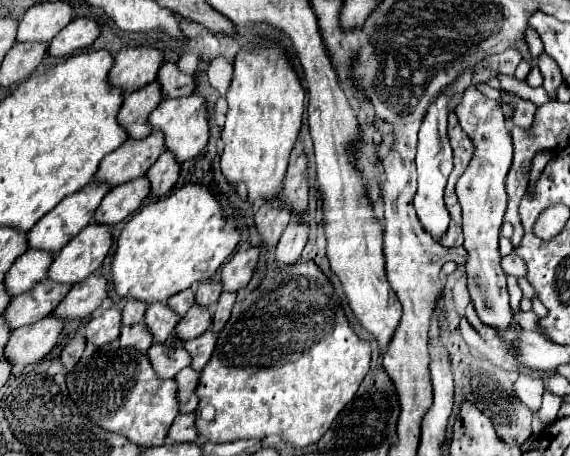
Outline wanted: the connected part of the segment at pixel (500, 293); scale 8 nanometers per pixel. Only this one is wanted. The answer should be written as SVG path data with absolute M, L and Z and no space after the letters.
M468 88L462 94L460 104L454 108L462 130L472 138L476 152L468 170L460 176L456 184L456 194L462 206L462 228L464 228L464 246L468 250L466 276L468 292L472 304L478 312L478 318L496 330L506 330L512 324L512 310L508 304L506 276L500 268L498 254L498 236L500 224L506 210L506 190L504 178L512 166L512 138L506 130L502 110L494 100L482 96L476 88Z

